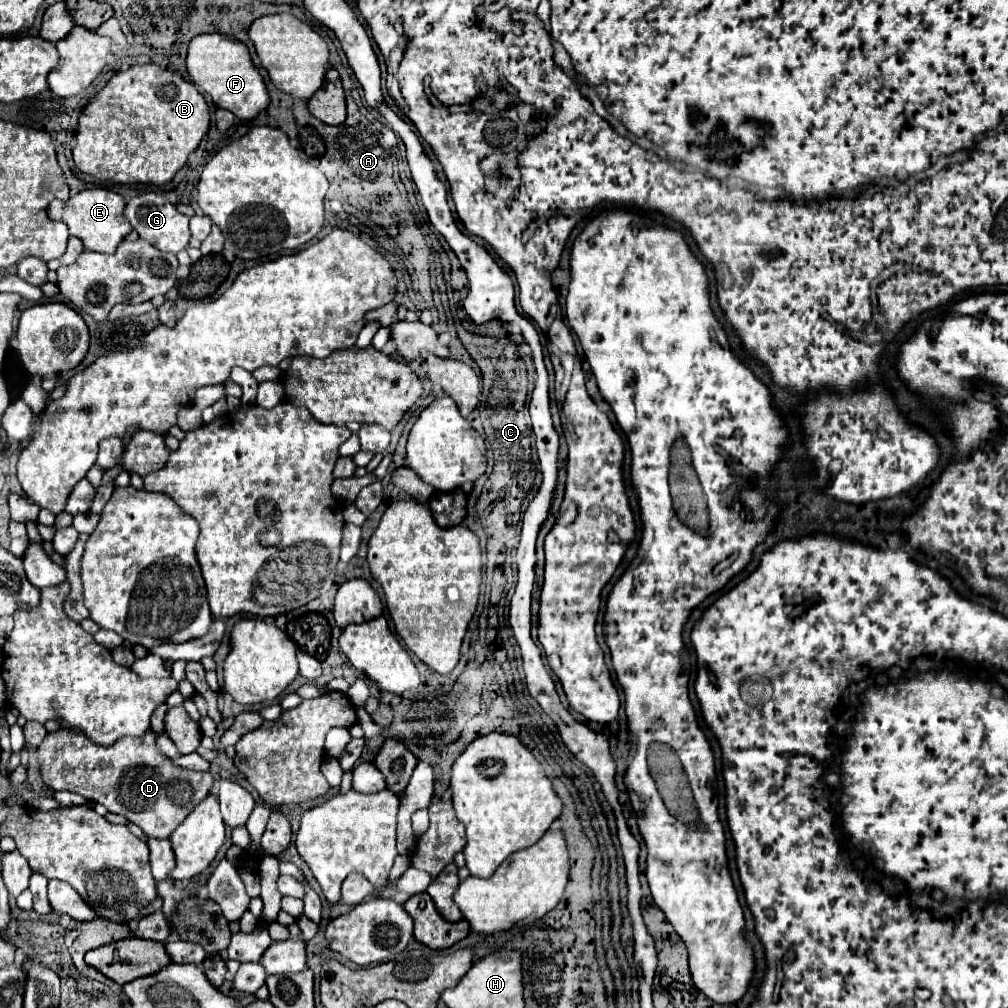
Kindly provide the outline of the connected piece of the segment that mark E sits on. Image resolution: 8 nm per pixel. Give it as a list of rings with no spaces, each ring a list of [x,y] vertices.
[[[96,186],[85,189],[85,191],[79,191],[77,195],[73,195],[65,203],[63,201],[51,201],[47,207],[47,215],[53,221],[67,223],[71,235],[81,239],[85,249],[97,251],[97,253],[113,253],[117,249],[117,245],[125,239],[125,235],[129,235],[133,229],[127,223],[123,209],[125,209],[125,201],[121,195]]]

